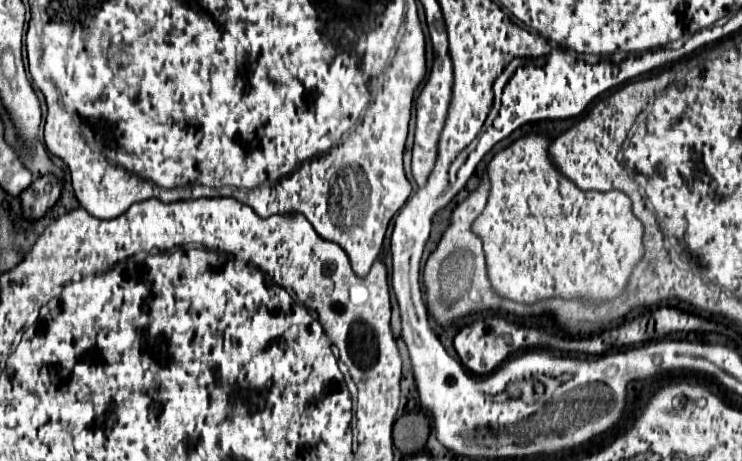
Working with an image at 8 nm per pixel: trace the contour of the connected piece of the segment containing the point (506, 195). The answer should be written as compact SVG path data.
M527 134L519 140L515 140L511 146L507 146L499 154L495 154L487 166L487 178L491 184L489 198L487 198L485 210L475 218L471 230L483 242L489 282L491 282L497 296L509 298L509 300L519 302L519 304L535 304L537 300L545 300L545 298L573 298L573 296L589 300L589 304L601 304L607 300L615 300L625 292L633 268L643 260L643 224L631 212L631 200L623 192L615 192L615 190L611 190L611 192L585 192L585 190L579 190L561 172L557 172L553 160L551 160L551 154L549 154L549 144L551 144L551 138L547 134Z

